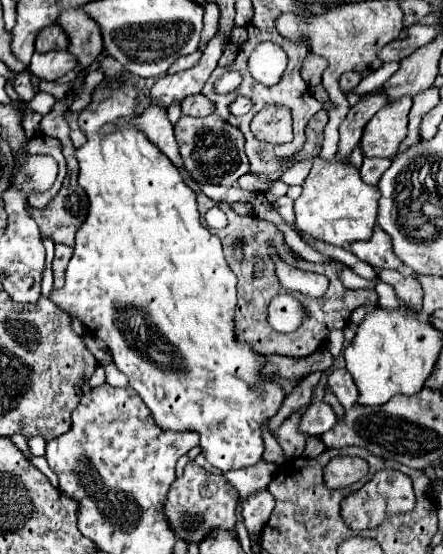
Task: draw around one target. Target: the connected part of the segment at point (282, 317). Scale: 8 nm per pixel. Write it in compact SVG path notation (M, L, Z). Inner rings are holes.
M279 294L269 305L269 323L277 331L295 331L303 321L303 307L290 294Z

